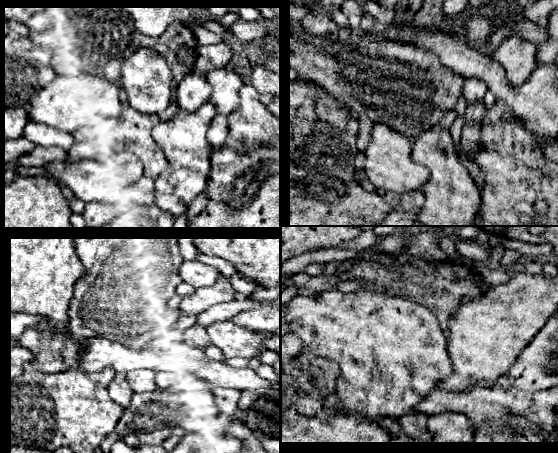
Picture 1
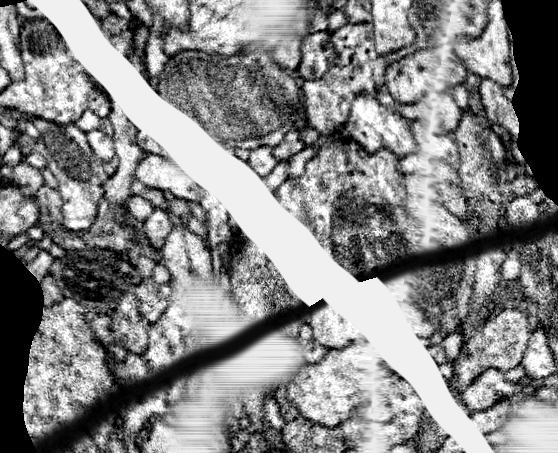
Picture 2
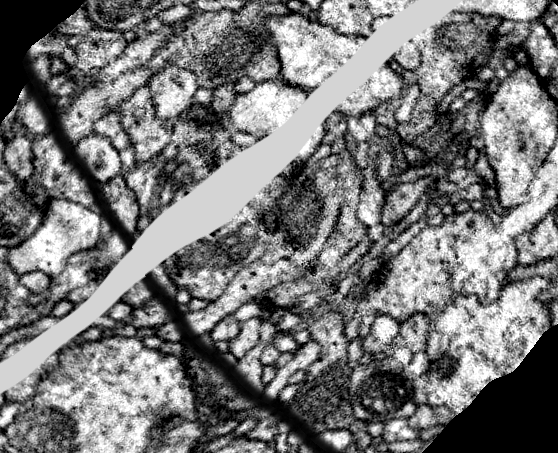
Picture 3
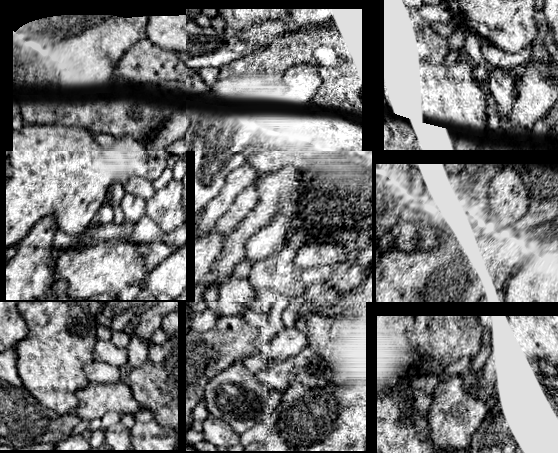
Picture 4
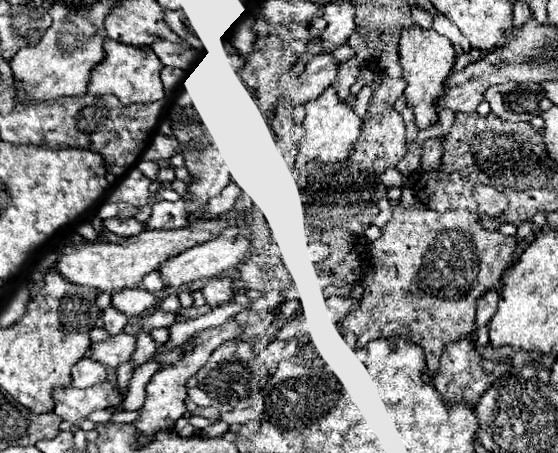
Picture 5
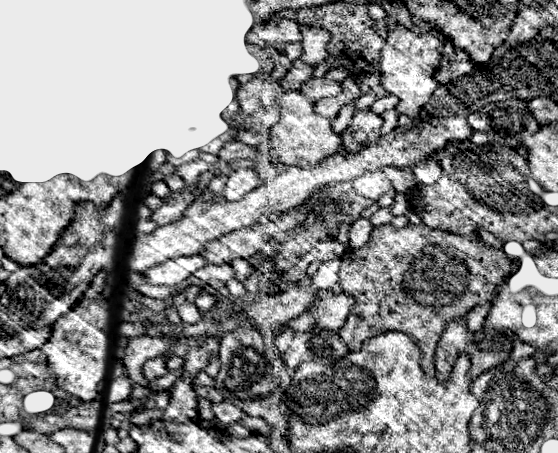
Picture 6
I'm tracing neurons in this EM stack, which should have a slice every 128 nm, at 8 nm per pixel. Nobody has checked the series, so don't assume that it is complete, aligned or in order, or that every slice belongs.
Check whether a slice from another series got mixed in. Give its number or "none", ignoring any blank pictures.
none

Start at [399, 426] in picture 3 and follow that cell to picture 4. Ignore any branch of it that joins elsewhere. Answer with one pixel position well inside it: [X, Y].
[218, 433]

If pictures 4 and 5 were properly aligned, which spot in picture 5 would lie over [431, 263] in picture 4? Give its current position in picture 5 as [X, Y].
[429, 251]

